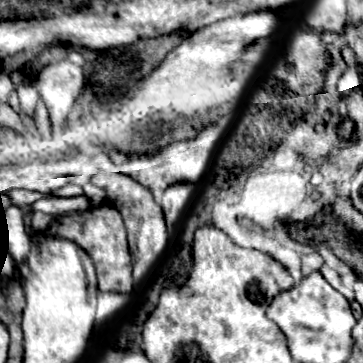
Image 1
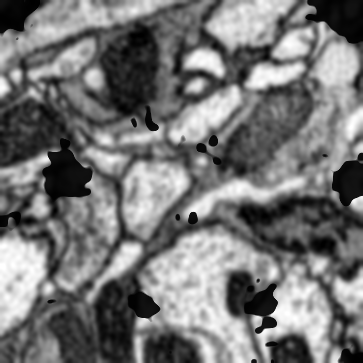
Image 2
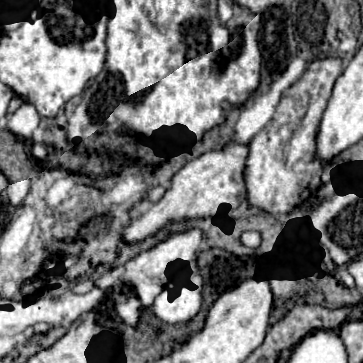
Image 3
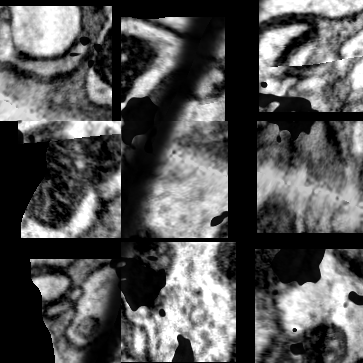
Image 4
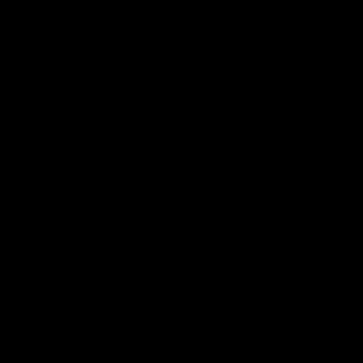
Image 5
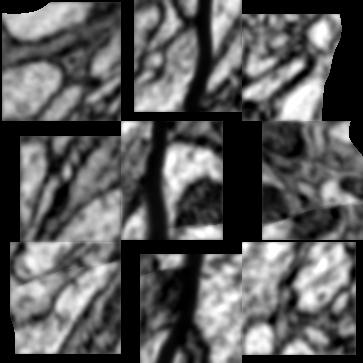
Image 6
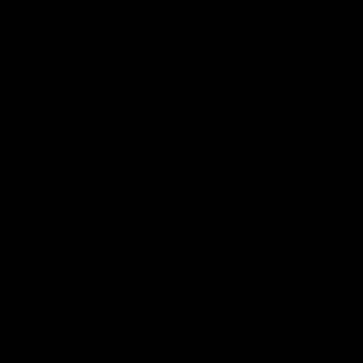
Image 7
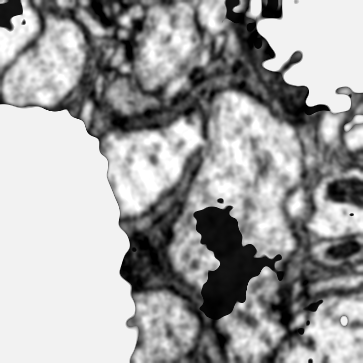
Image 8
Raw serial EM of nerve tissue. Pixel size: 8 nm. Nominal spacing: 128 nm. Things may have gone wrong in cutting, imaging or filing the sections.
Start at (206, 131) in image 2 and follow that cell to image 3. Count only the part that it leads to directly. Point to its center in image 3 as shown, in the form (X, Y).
(146, 272)

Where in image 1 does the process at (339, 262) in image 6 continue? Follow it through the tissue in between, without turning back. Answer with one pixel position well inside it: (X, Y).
(316, 316)

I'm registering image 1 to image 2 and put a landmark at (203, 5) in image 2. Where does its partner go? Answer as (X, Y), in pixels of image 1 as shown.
(191, 32)

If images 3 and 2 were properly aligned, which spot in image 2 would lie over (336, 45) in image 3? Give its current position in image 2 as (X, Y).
(49, 314)

